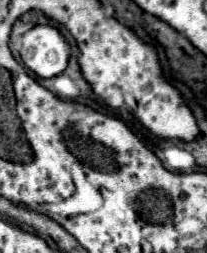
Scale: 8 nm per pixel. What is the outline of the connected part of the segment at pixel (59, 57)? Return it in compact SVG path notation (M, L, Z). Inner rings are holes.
M37 25L27 31L19 51L25 67L29 67L41 79L59 75L67 67L69 53L71 49L63 35L49 25Z

